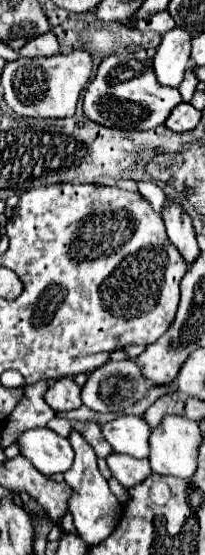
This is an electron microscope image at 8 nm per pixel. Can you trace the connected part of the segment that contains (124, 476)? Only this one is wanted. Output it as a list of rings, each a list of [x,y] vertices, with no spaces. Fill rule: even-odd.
[[[111,454],[107,458],[107,464],[113,472],[113,478],[117,478],[123,488],[137,486],[139,482],[151,476],[151,468],[147,460],[137,460],[125,454]]]

